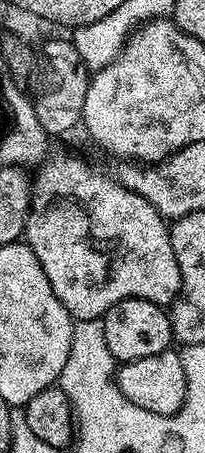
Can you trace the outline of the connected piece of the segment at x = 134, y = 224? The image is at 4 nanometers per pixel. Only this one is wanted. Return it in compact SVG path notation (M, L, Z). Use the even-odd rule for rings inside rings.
M54 156L39 166L38 173L33 173L30 212L26 215L24 242L32 250L32 254L40 258L40 266L44 266L44 274L48 274L48 282L52 282L52 290L56 290L56 298L60 298L64 310L68 310L68 314L75 321L97 320L112 306L116 306L116 302L124 302L128 298L140 298L153 304L170 306L178 299L182 291L180 266L176 262L176 250L172 250L167 221L150 202L140 198L140 194L125 188L113 175L105 176L100 169L93 168L88 161L81 160L78 156Z

